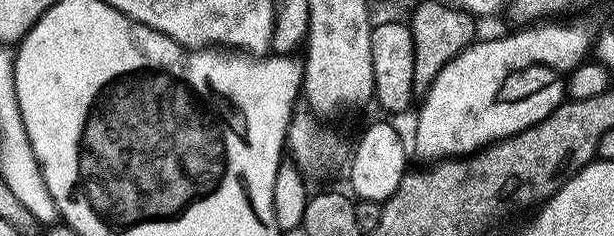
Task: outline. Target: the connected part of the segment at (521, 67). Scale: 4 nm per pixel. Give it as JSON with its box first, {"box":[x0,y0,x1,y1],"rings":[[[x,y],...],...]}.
{"box":[412,20,592,160],"rings":[[[539,20],[533,24],[523,25],[515,34],[506,34],[503,38],[486,38],[475,40],[470,45],[465,46],[462,51],[448,64],[444,64],[444,68],[440,68],[440,74],[436,76],[436,80],[432,80],[432,84],[428,88],[426,94],[421,95],[420,102],[422,107],[418,110],[418,119],[414,122],[414,146],[412,142],[412,150],[420,157],[426,158],[422,160],[441,160],[443,158],[452,158],[455,156],[465,156],[473,154],[482,149],[483,146],[489,146],[492,142],[499,142],[501,138],[507,138],[513,134],[518,134],[521,130],[527,130],[529,126],[534,126],[540,120],[544,120],[553,112],[559,104],[567,97],[567,75],[571,74],[583,62],[587,61],[589,52],[592,50],[592,30],[585,26],[582,22],[558,22],[562,20]]]}

